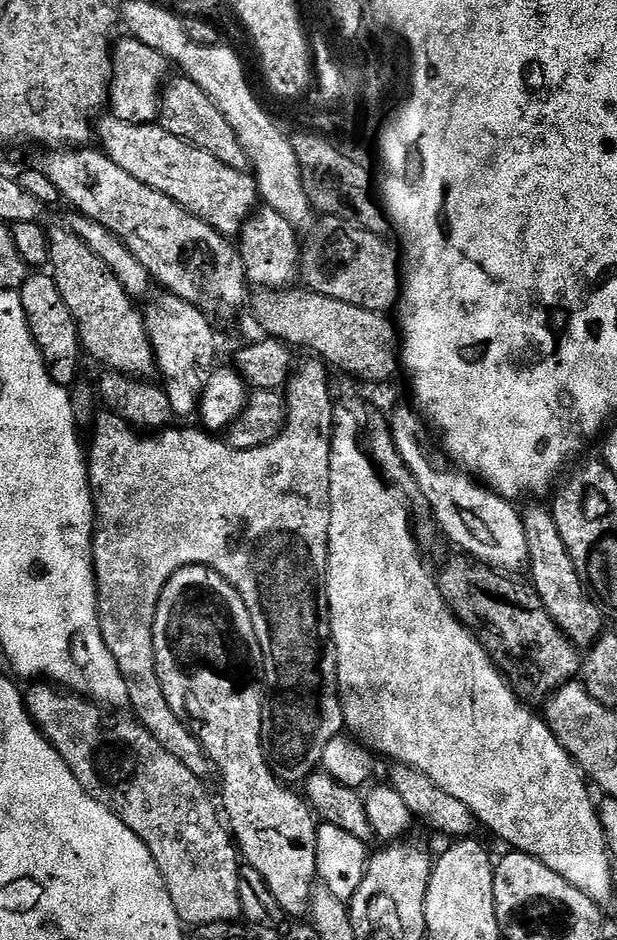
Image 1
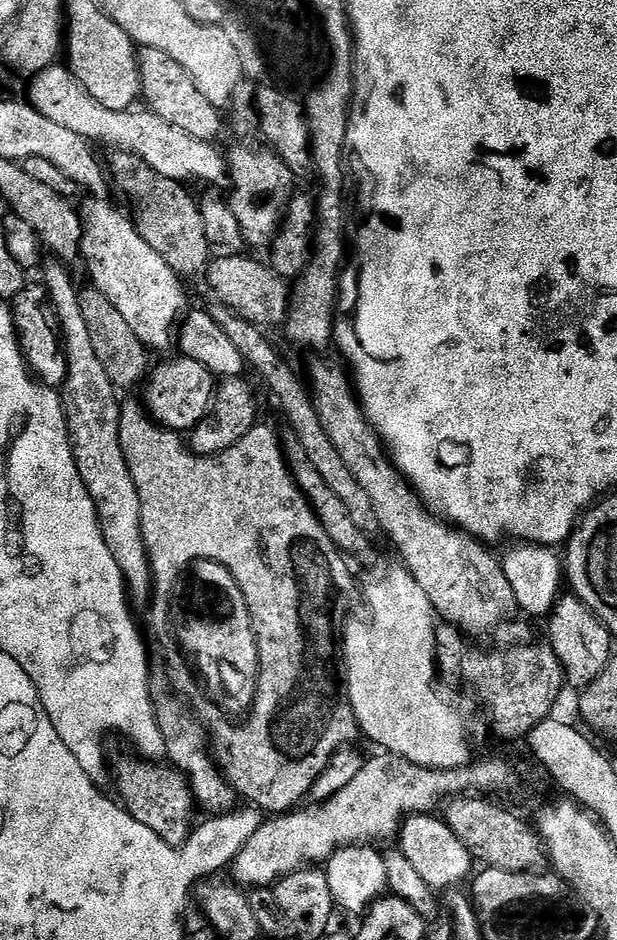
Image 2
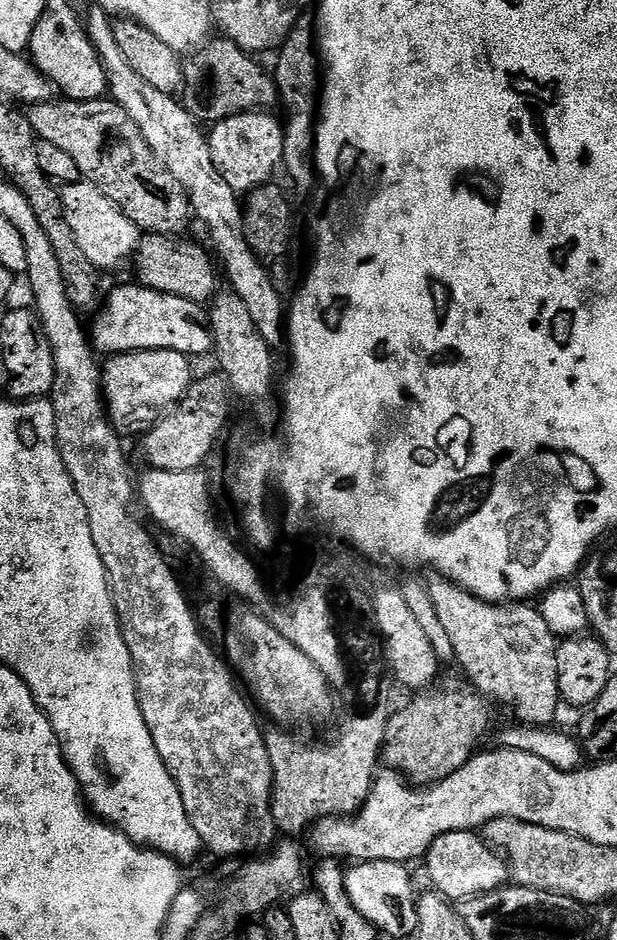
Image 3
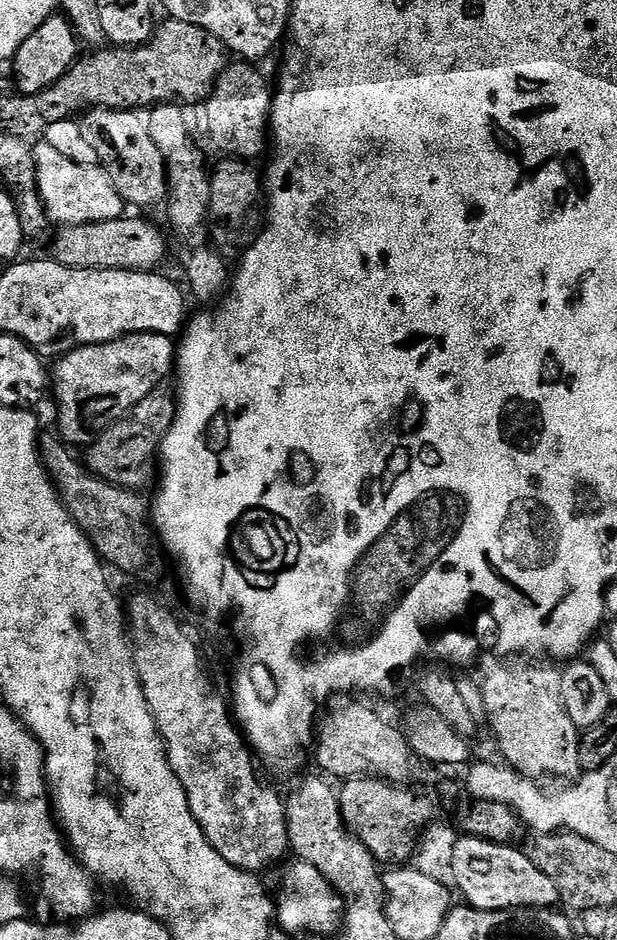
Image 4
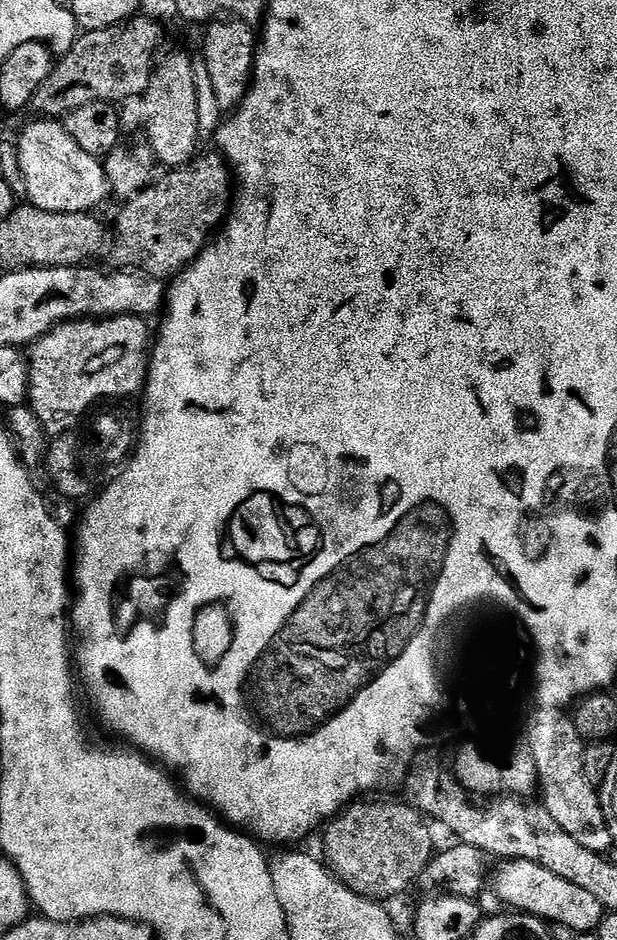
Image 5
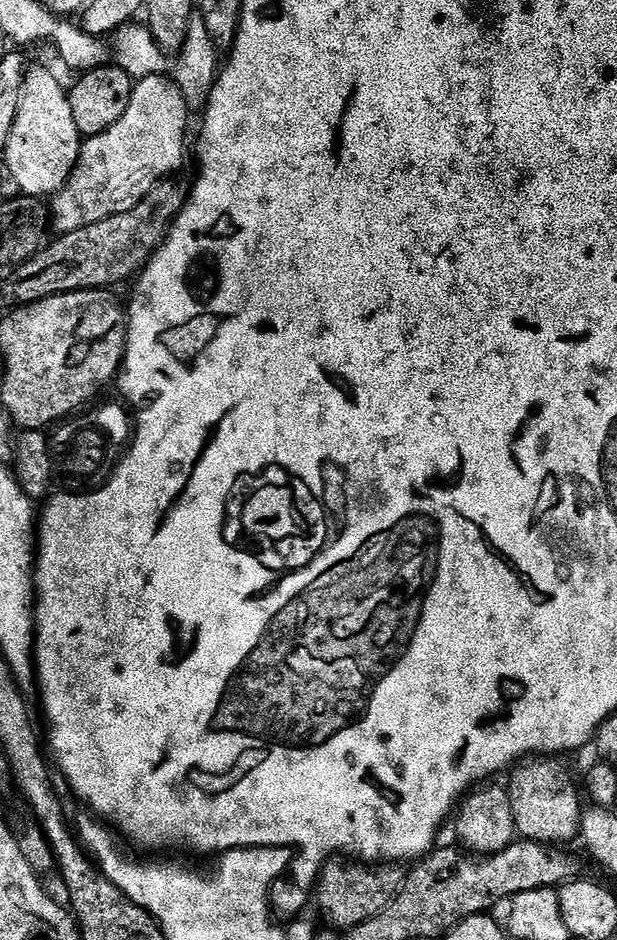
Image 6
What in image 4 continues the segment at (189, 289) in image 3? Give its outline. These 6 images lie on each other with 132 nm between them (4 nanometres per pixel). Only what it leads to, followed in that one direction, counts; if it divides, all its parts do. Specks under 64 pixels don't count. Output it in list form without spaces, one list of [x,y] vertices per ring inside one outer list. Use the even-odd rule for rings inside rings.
[[[131,214],[119,220],[103,220],[93,224],[70,224],[59,229],[56,241],[52,244],[51,255],[62,266],[81,268],[82,270],[126,270],[127,272],[155,272],[161,266],[168,244],[164,236],[148,220],[139,220]]]

